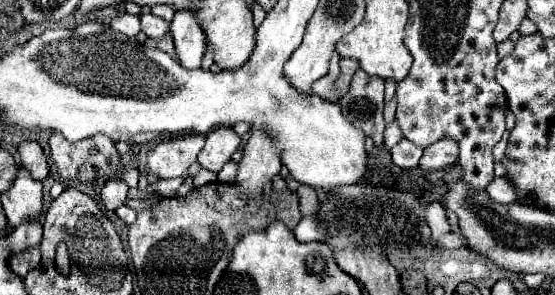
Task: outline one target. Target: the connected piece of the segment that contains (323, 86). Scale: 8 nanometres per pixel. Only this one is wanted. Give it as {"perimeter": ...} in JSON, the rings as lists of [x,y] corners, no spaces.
{"perimeter":[[[334,54],[334,58],[330,60],[330,70],[328,70],[328,74],[326,74],[322,80],[318,80],[318,82],[314,84],[314,94],[322,96],[322,98],[328,98],[328,96],[332,94],[332,90],[334,90],[334,80],[336,80],[338,74],[340,74],[338,60],[340,60],[340,56]]]}

